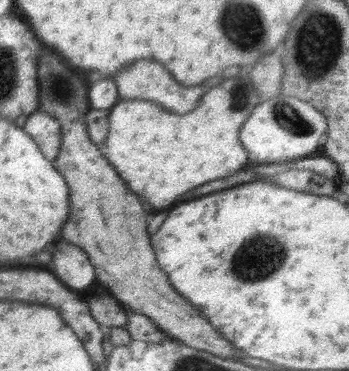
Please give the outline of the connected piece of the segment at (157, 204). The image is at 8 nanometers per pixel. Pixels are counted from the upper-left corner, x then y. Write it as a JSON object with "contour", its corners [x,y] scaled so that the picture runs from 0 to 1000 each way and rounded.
{"contour":[[[693,202],[693,210],[682,205],[659,208],[645,213],[625,232],[605,235],[567,275],[567,288],[556,294],[556,299],[542,299],[539,305],[499,305],[487,296],[473,296],[467,288],[436,278],[430,270],[350,270],[344,267],[332,283],[318,291],[318,302],[312,310],[312,356],[307,358],[307,372],[301,375],[301,399],[295,404],[298,423],[327,447],[327,456],[344,469],[344,477],[361,491],[361,499],[384,518],[384,520],[407,520],[413,515],[413,531],[424,536],[427,553],[436,553],[436,571],[450,574],[453,569],[464,569],[464,563],[476,563],[481,553],[493,553],[504,536],[516,536],[516,542],[530,542],[533,534],[527,526],[550,509],[585,499],[585,493],[596,493],[596,488],[613,488],[613,482],[636,482],[636,477],[665,477],[670,466],[682,466],[705,453],[705,445],[713,445],[713,418],[705,407],[705,399],[688,383],[685,358],[693,334],[711,323],[716,307],[722,307],[722,296],[734,291],[734,286],[751,278],[748,261],[736,253],[731,243],[725,218],[716,208],[705,208],[705,202]]]}

